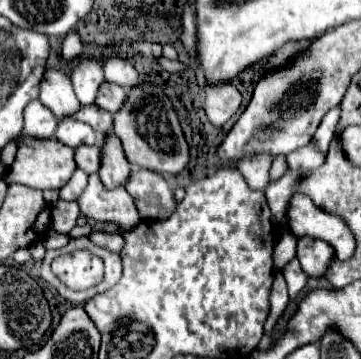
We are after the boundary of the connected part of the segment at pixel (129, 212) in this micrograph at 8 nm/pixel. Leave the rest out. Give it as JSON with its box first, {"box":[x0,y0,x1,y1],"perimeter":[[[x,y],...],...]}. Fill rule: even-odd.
{"box":[80,174,142,228],"perimeter":[[[90,174],[88,186],[80,196],[80,214],[96,222],[114,222],[120,228],[130,228],[142,222],[140,212],[134,206],[132,196],[124,186],[112,190],[104,188],[98,174]]]}

